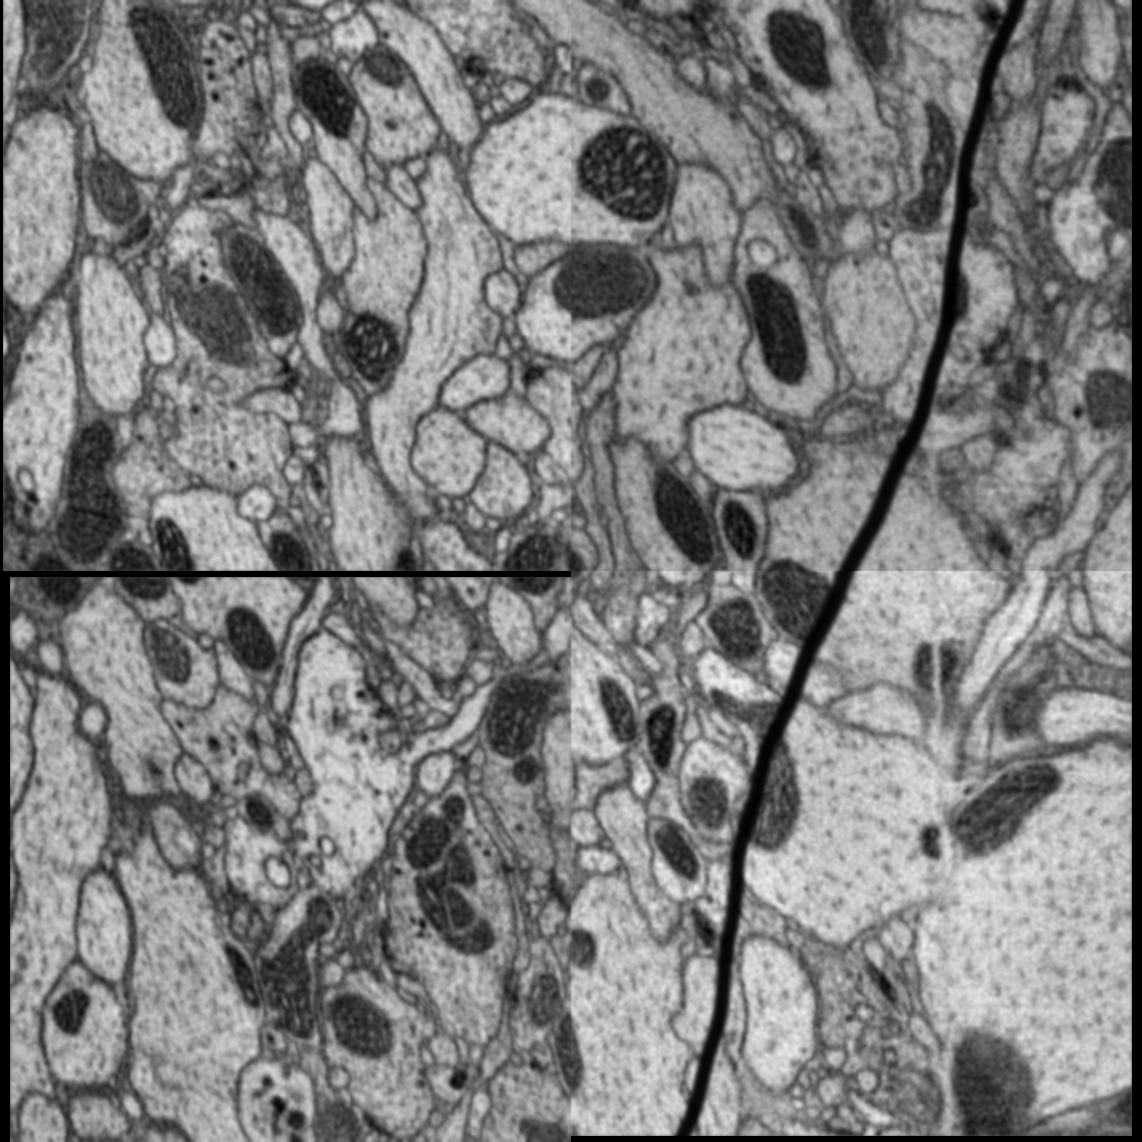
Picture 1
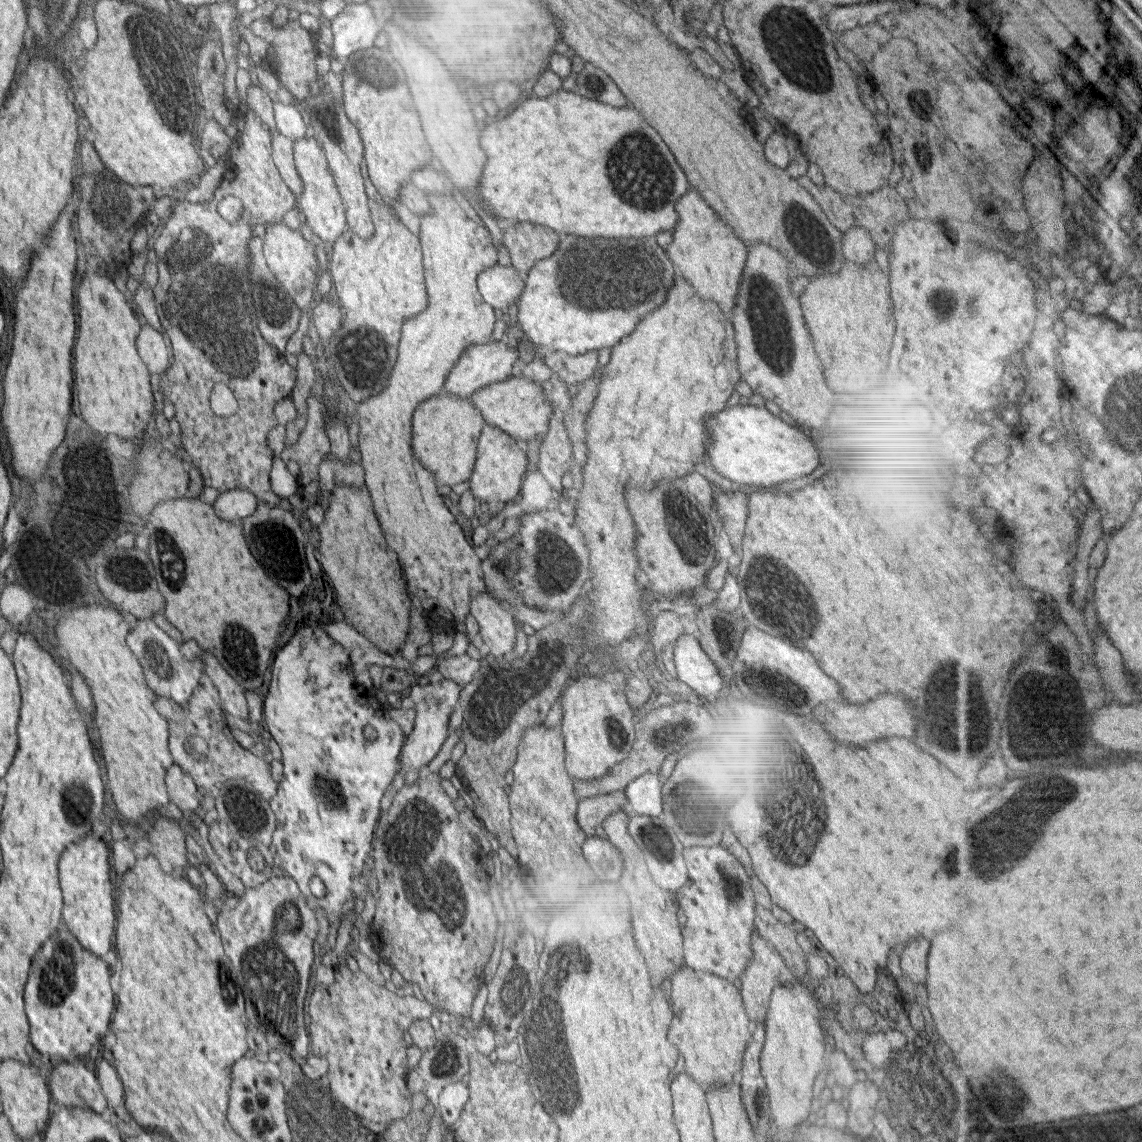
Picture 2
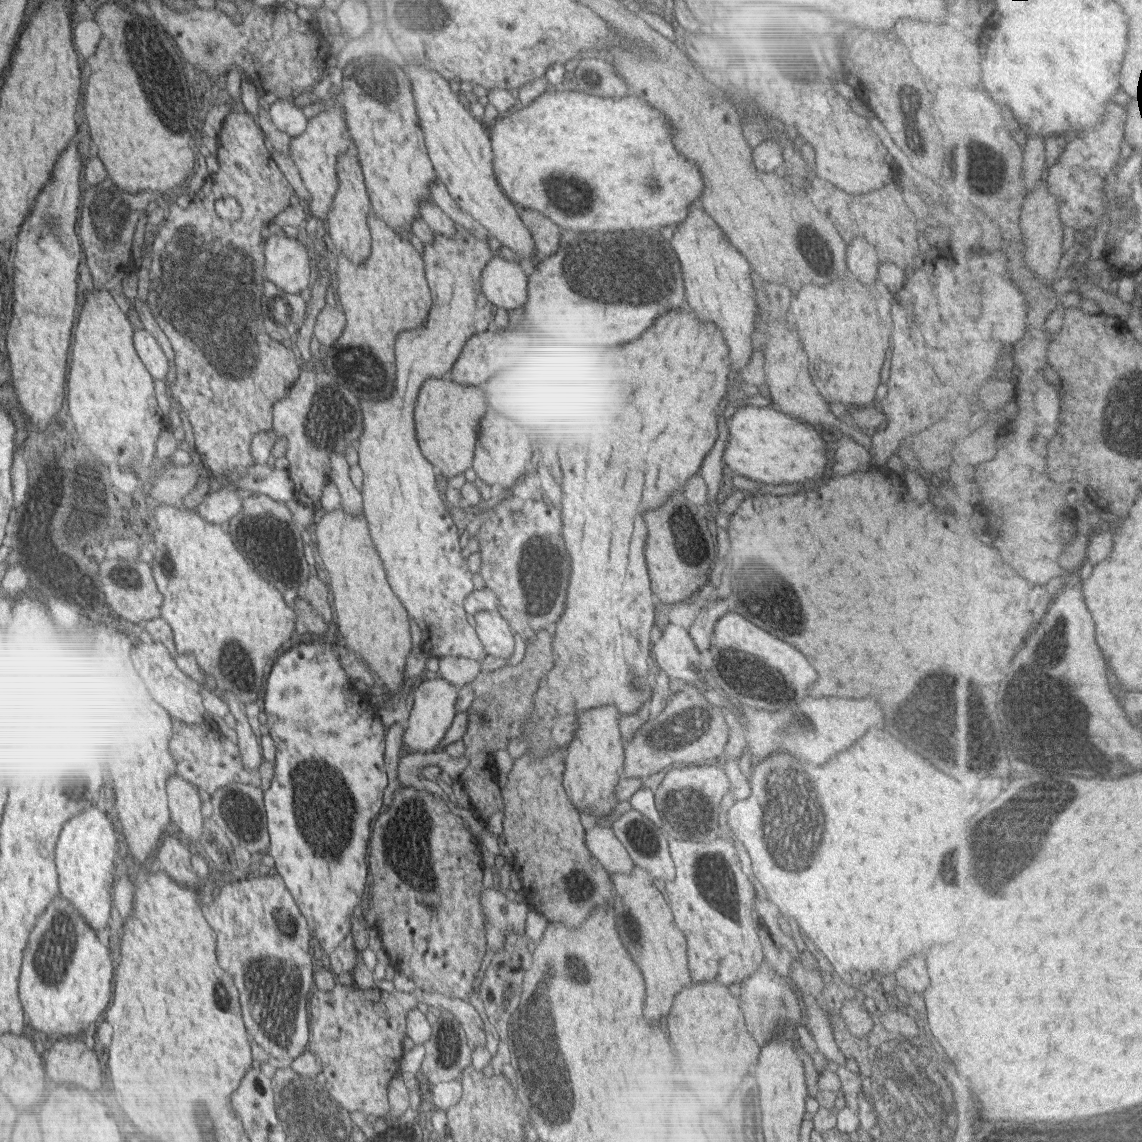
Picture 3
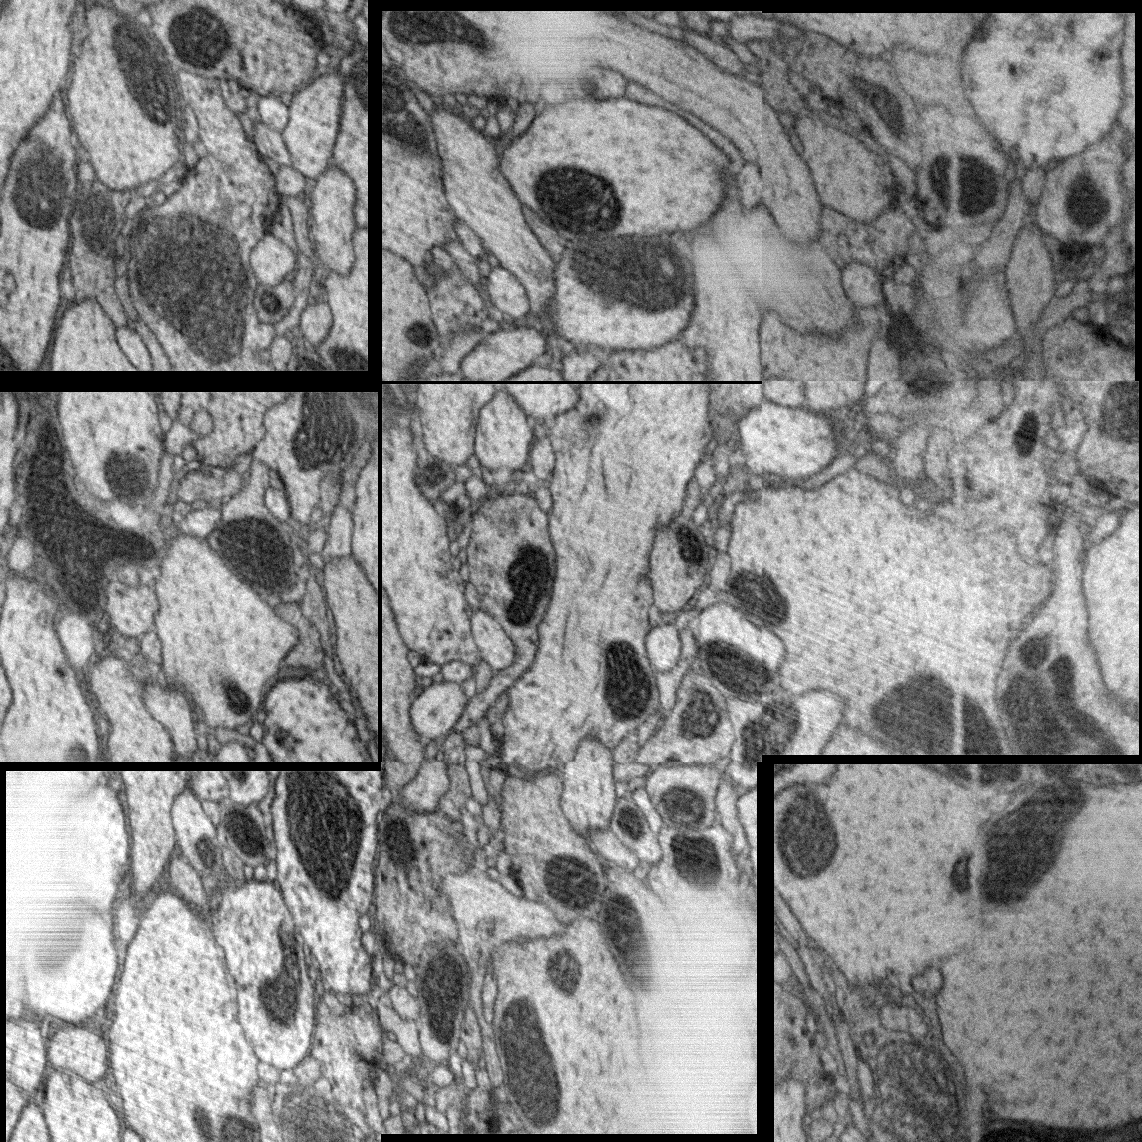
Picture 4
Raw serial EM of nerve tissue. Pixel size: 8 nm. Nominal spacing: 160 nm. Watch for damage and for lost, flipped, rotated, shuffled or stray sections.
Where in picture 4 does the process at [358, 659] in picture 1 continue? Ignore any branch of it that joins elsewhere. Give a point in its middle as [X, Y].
[330, 788]

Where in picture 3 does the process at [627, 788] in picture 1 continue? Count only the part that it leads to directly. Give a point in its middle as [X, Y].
[646, 928]

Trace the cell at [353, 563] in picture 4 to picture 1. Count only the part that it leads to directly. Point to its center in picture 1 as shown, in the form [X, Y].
[370, 540]

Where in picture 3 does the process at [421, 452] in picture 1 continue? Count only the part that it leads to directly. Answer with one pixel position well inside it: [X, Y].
[448, 415]

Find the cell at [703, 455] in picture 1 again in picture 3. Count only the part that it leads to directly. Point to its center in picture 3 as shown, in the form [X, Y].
[765, 445]

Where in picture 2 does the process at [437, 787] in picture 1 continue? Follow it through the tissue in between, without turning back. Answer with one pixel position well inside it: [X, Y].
[434, 703]

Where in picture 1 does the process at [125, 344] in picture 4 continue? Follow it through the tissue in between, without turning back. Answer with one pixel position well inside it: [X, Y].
[161, 342]

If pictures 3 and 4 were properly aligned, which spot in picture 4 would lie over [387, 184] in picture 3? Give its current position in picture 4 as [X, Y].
[388, 195]

